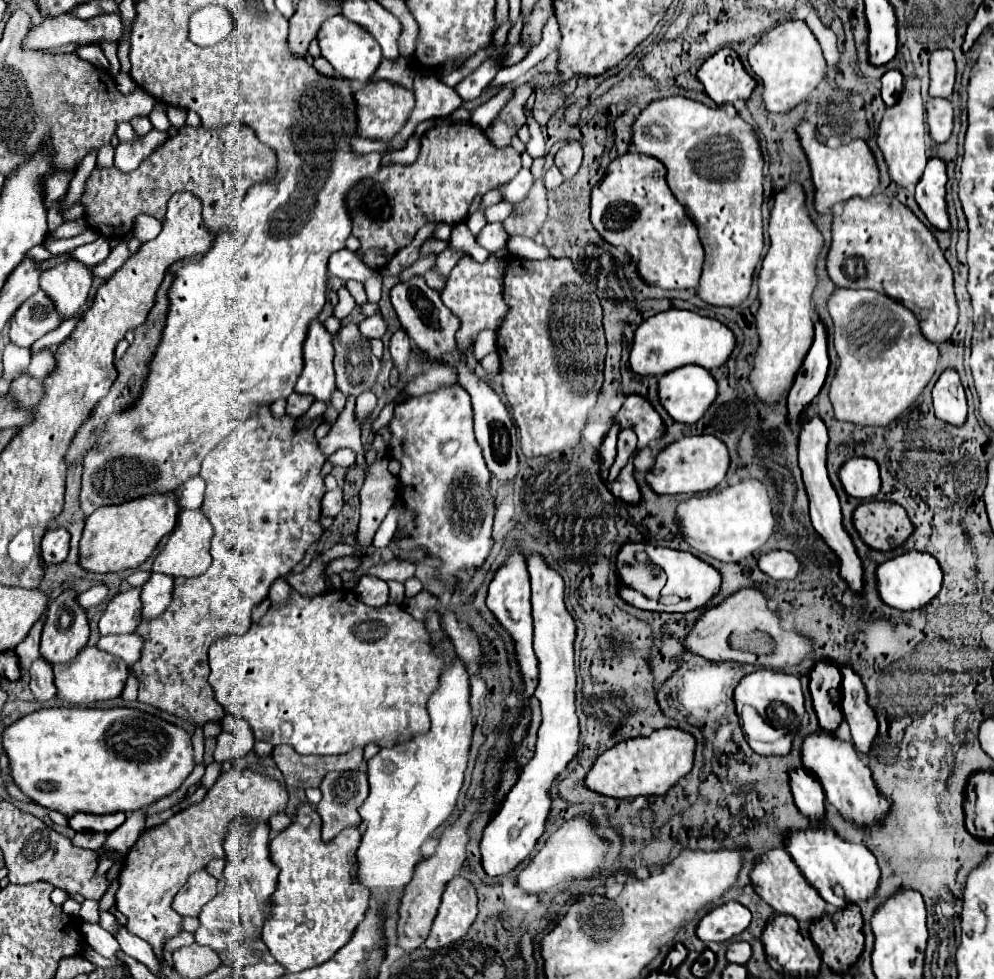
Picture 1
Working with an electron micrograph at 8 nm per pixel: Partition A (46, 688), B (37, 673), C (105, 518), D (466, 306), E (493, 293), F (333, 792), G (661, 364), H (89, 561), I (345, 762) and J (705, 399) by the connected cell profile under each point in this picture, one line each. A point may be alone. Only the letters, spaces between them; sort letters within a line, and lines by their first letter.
A B
C H
D E
F
G
I
J

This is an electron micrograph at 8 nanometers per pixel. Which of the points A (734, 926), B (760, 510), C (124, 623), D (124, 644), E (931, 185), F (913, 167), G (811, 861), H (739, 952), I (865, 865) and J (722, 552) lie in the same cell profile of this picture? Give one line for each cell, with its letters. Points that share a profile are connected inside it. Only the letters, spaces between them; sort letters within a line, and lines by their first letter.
A
B J
C
D
E
F
G I
H

